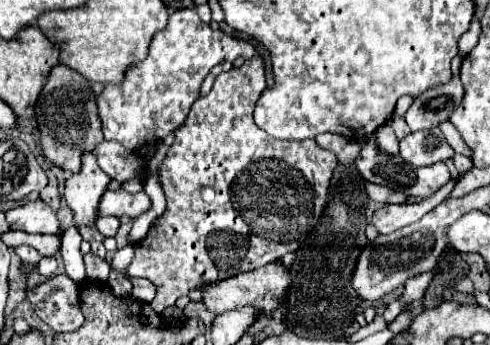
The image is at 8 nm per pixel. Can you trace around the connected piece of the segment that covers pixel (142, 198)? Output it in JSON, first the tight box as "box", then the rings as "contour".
{"box":[99,190,151,218],"contour":[[[107,190],[103,194],[103,202],[101,202],[101,208],[99,208],[99,214],[101,216],[127,216],[127,218],[137,218],[145,212],[151,210],[151,200],[149,196],[141,190],[137,194],[127,194],[123,190]]]}

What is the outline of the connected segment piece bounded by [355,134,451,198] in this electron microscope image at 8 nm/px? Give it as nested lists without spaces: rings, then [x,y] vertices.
[[[375,134],[367,136],[361,140],[361,152],[355,160],[357,164],[357,170],[361,172],[361,176],[367,180],[367,182],[373,182],[373,184],[383,184],[383,186],[389,186],[397,192],[403,192],[407,198],[429,198],[431,194],[435,194],[443,184],[449,182],[449,170],[443,162],[439,164],[433,164],[433,166],[427,166],[427,168],[417,168],[413,164],[407,164],[399,154],[387,154],[387,152],[381,152],[377,148],[377,140],[375,140]]]

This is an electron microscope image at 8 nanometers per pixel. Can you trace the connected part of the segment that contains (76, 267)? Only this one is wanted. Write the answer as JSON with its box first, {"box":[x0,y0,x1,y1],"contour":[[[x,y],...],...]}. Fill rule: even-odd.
{"box":[61,228,85,284],"contour":[[[69,228],[61,236],[61,258],[65,264],[65,274],[75,282],[81,284],[85,280],[85,266],[83,266],[83,254],[79,250],[81,234],[75,228]]]}

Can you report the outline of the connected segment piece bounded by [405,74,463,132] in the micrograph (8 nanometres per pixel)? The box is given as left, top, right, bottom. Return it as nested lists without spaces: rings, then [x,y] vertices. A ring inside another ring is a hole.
[[[453,74],[449,82],[431,86],[421,96],[417,96],[405,114],[405,122],[413,132],[435,128],[441,122],[449,120],[451,110],[461,102],[461,98],[463,98],[463,86],[459,76]]]

